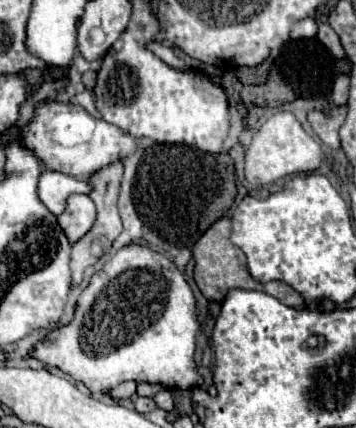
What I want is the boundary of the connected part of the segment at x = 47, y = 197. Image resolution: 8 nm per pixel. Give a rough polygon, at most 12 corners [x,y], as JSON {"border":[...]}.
{"border":[[43,170],[39,198],[55,216],[71,194],[89,194],[89,178]]}

